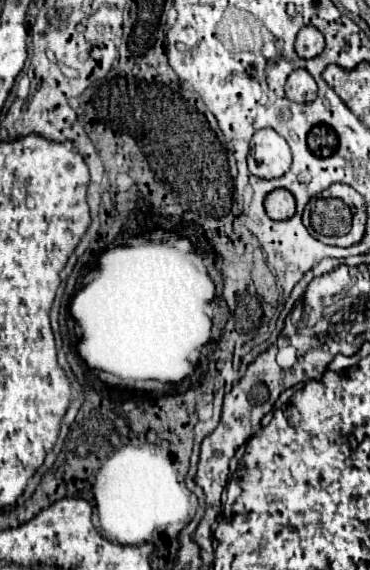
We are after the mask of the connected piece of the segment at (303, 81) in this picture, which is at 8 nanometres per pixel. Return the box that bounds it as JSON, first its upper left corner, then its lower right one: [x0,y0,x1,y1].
[285,69,317,103]

